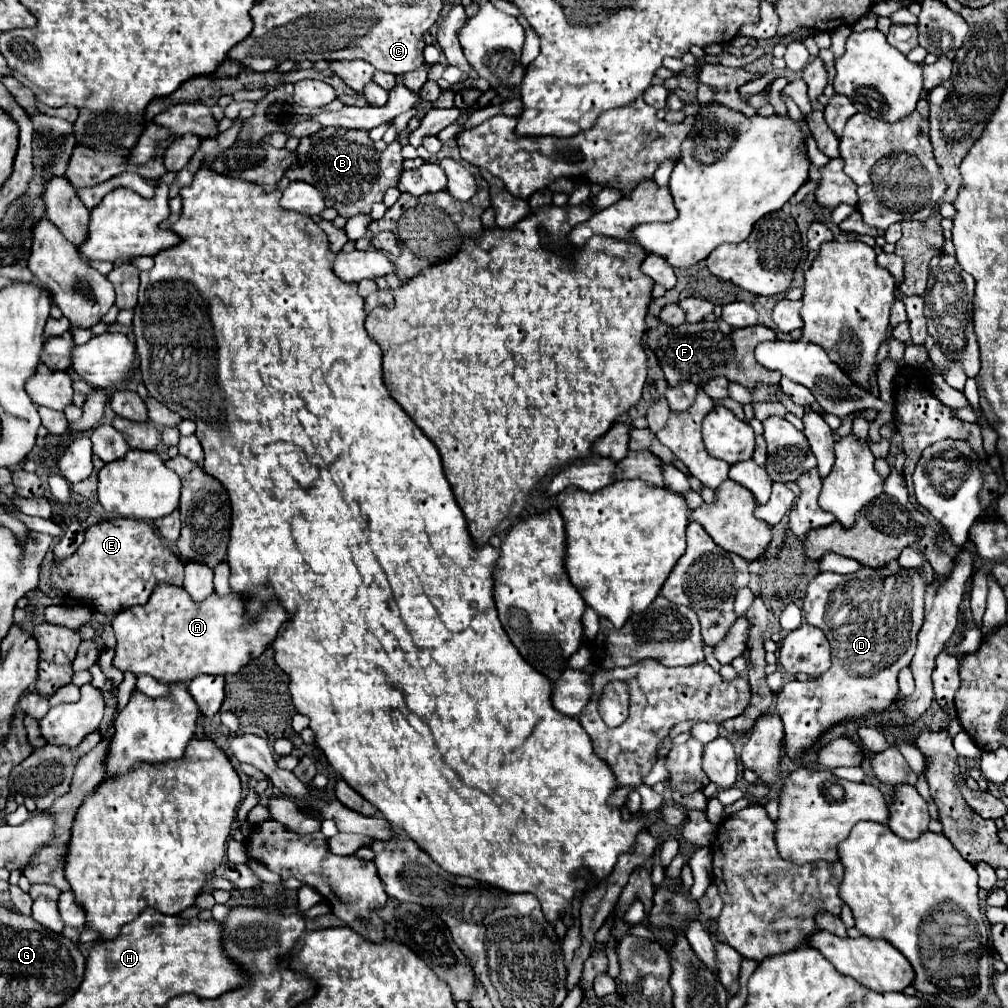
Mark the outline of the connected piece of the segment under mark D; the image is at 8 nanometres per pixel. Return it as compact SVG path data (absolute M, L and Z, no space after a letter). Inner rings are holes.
M891 563L879 569L861 567L859 571L847 575L819 573L809 583L803 605L803 613L807 613L807 623L791 631L781 641L781 657L779 657L787 673L793 675L807 673L815 677L821 675L819 679L807 683L789 681L777 693L777 713L785 713L785 747L791 757L795 757L805 747L813 745L817 737L831 725L845 719L869 717L871 713L885 711L891 705L891 701L899 693L897 675L913 659L913 651L917 645L917 631L921 629L923 623L923 607L925 607L923 599L925 599L925 579L915 569L903 569L901 565L893 567ZM829 643L833 643L833 665L829 655Z

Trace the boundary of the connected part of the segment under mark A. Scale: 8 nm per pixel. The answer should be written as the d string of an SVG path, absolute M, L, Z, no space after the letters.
M157 585L153 595L149 597L149 603L141 607L131 607L125 611L119 611L113 619L113 629L117 637L115 645L115 657L113 667L119 671L131 671L135 675L151 675L161 683L189 683L197 675L231 675L237 673L243 665L247 665L251 659L259 657L269 643L275 639L279 627L289 619L287 611L283 611L281 605L271 603L265 613L259 619L251 619L245 615L243 599L239 595L209 595L209 599L201 603L193 603L189 599L189 593L181 587L169 587L169 585Z

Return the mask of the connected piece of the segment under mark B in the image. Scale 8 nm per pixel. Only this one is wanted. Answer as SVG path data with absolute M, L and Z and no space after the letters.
M323 127L319 135L301 139L297 153L299 153L297 167L293 167L293 171L287 171L285 175L291 181L305 181L317 187L327 207L337 209L337 213L347 219L359 213L371 213L371 205L383 201L385 191L389 187L395 187L403 173L399 141L393 141L389 149L381 153L373 147L373 141L363 129Z

